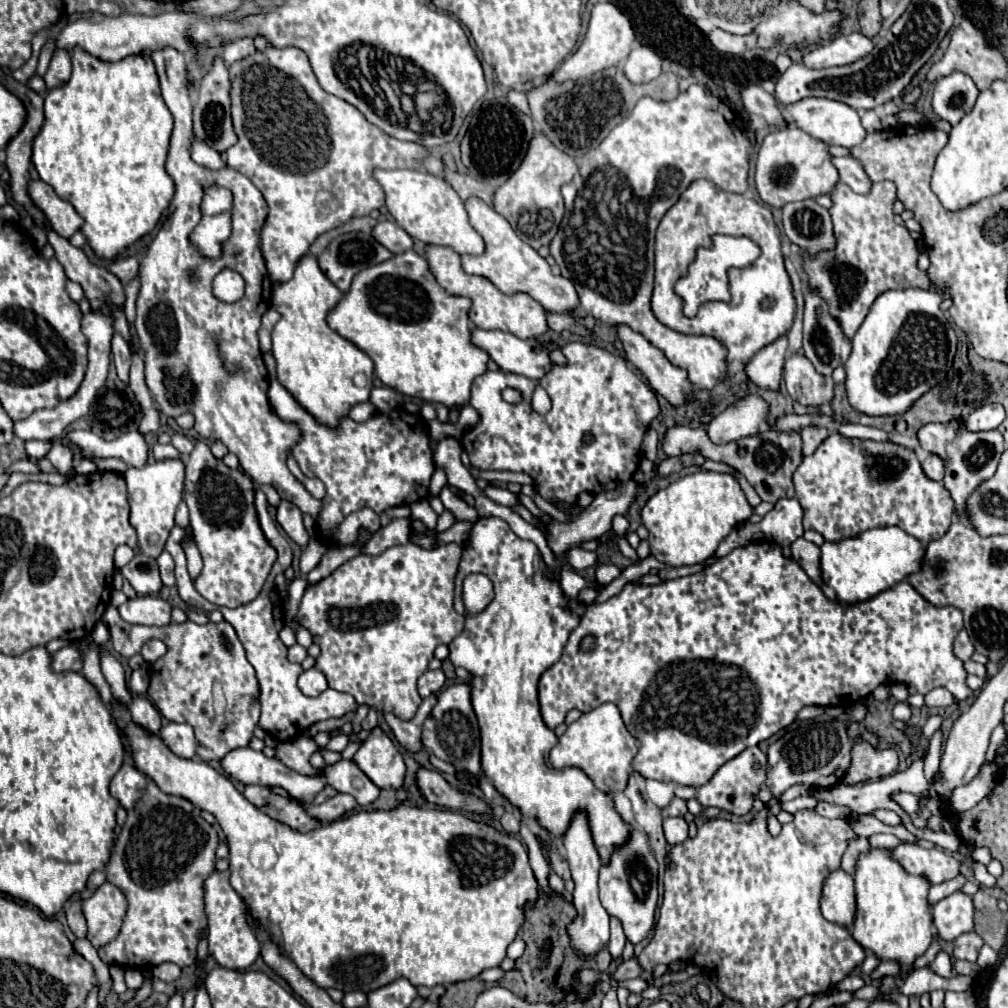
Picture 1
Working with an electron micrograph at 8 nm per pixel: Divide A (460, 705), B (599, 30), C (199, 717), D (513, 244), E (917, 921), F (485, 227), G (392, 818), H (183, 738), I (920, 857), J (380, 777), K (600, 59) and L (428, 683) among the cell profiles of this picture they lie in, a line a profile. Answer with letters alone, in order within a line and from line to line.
A
B K
C
D F
E
G
H
I
J
L

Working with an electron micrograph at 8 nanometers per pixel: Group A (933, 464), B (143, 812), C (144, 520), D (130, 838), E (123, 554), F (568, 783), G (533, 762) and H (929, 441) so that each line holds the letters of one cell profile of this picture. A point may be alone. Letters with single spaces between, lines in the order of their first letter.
A
B D
C
E
F G
H

